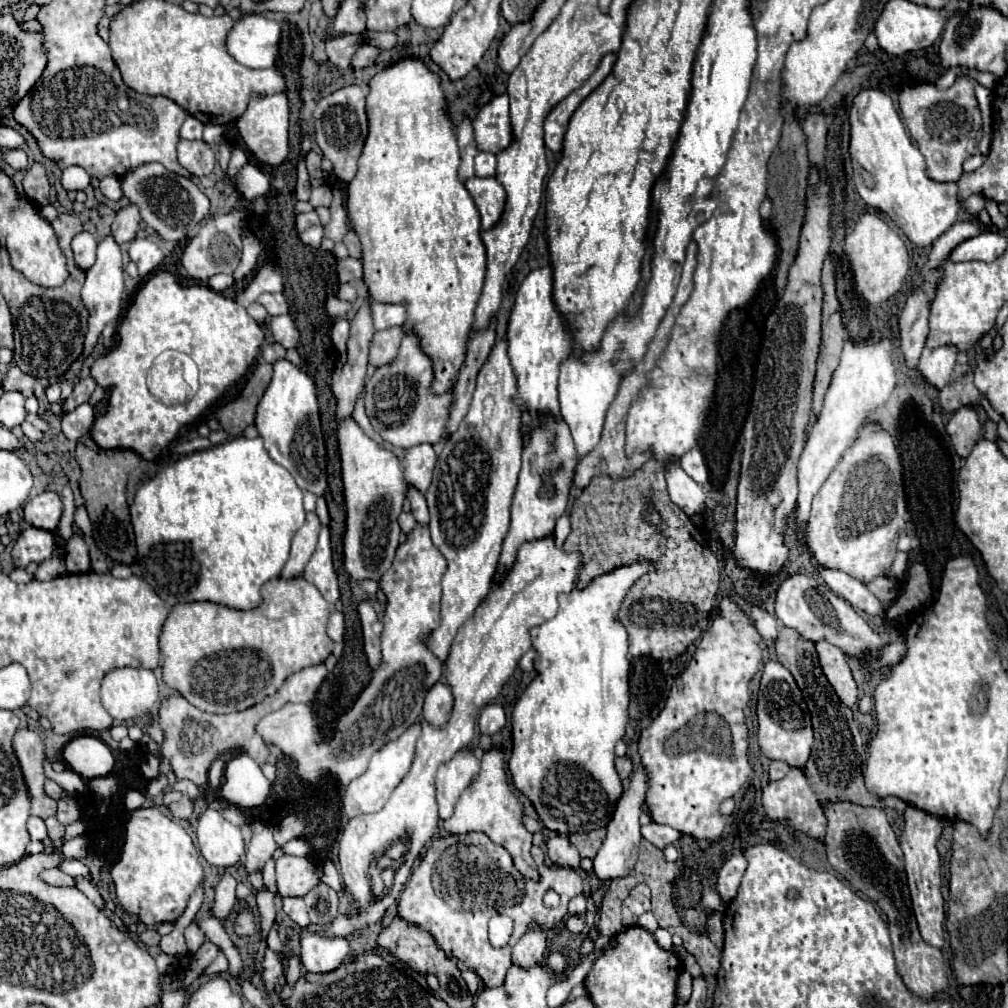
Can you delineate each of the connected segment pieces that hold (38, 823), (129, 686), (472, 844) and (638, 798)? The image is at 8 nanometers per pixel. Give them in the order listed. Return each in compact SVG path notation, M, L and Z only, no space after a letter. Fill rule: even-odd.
M31 816L28 819L28 833L32 839L40 839L40 841L46 839L48 833L46 833L44 820L39 817Z
M118 667L104 675L100 689L104 709L118 721L148 713L158 701L158 683L150 669Z
M484 833L434 839L398 899L398 917L430 933L434 943L448 957L464 961L466 967L482 977L486 987L500 987L510 969L510 951L518 939L530 925L552 929L562 923L568 901L578 897L584 887L582 877L572 867L546 867L540 847L532 847L532 857L538 865L540 881L528 881L514 867L510 853ZM548 889L558 891L562 899L556 909L548 909L542 903L542 895ZM494 915L506 915L514 921L512 937L502 949L494 949L488 941L488 921Z
M638 767L630 779L630 785L628 789L622 793L618 805L616 805L616 811L608 823L608 835L606 835L606 841L602 843L598 855L594 857L594 873L600 881L610 881L610 879L618 879L618 877L626 877L636 861L638 861L638 845L640 845L640 823L638 823L638 817L642 813L642 805L644 805L644 799L646 799L646 789L648 789L648 777L644 775L644 769Z

